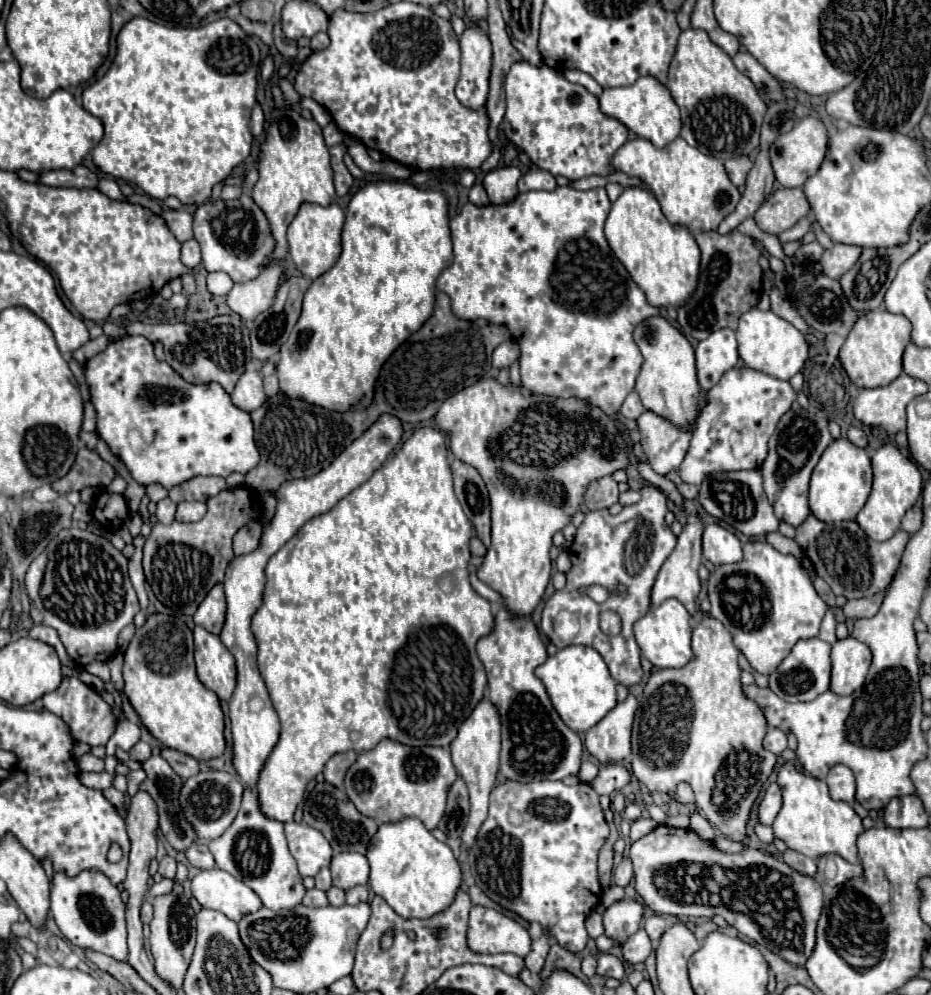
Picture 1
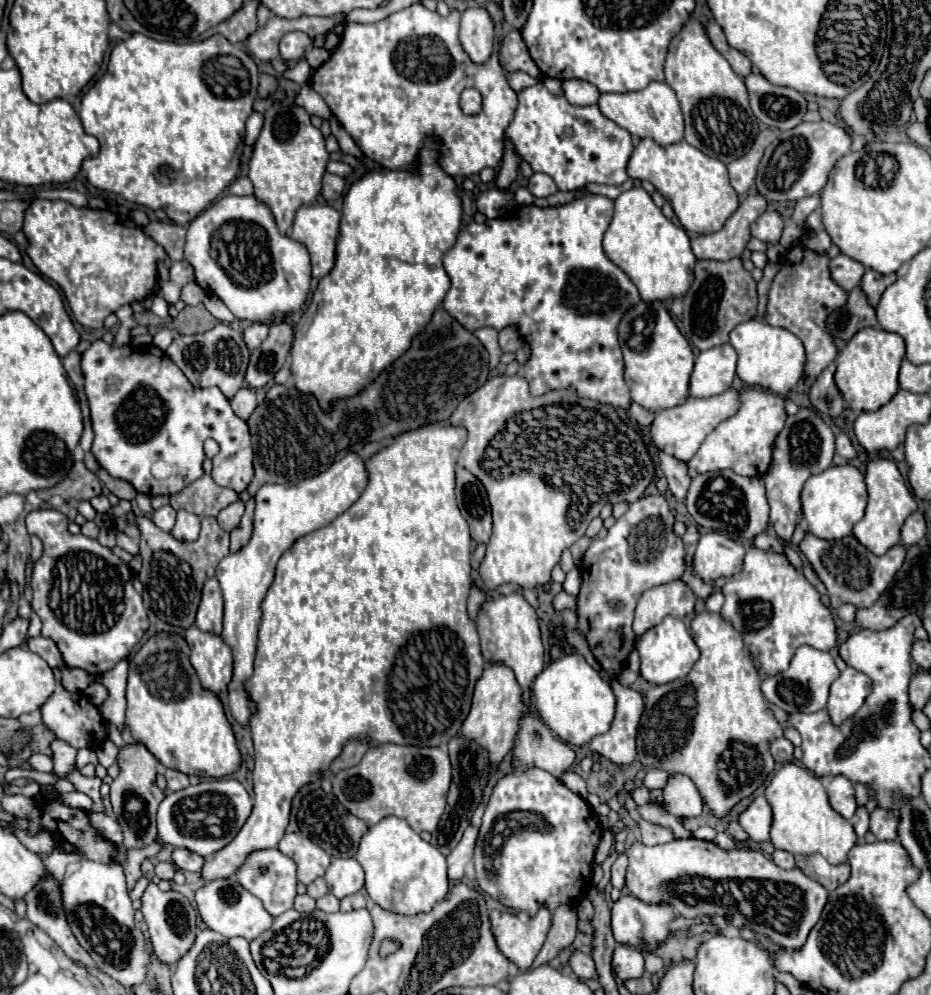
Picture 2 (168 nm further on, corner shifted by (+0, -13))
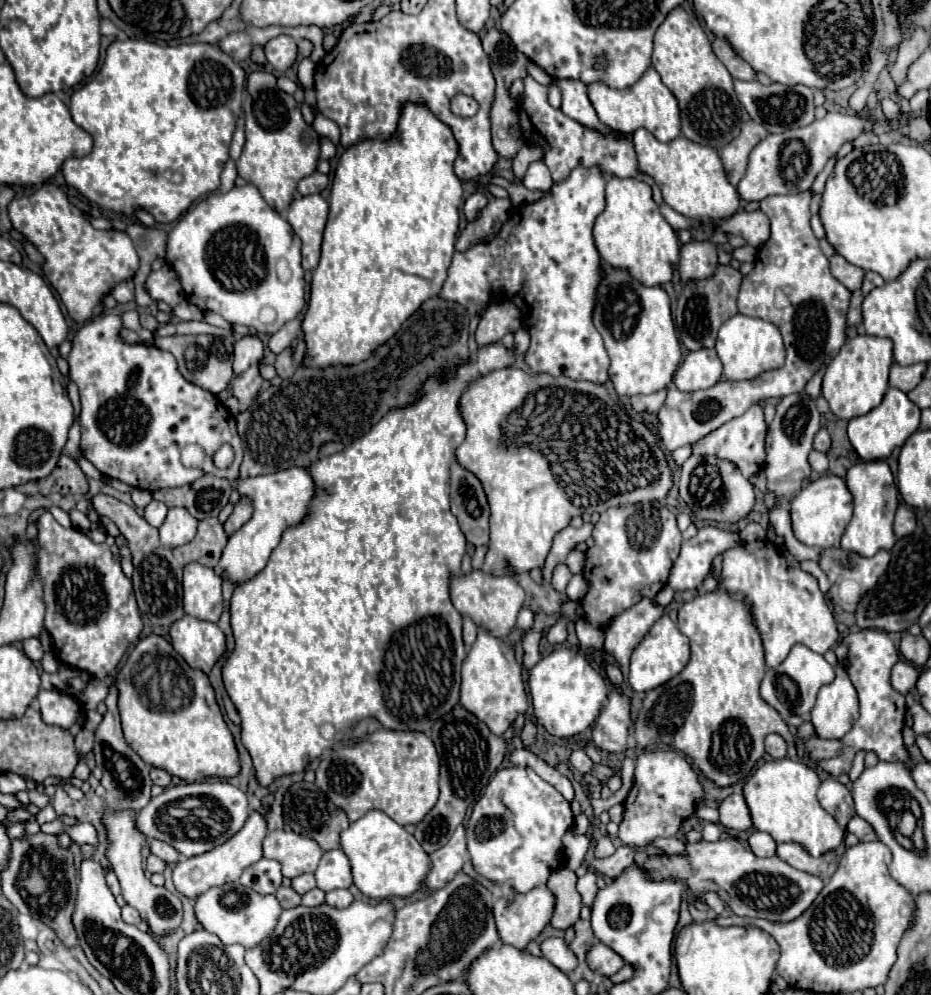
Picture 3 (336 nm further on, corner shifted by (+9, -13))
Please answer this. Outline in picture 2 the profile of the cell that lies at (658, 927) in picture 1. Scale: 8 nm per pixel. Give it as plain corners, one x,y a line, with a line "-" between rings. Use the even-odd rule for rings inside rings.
646,952
644,956
646,956
646,972
648,974
660,972
664,968
664,962
662,962
662,958
656,952

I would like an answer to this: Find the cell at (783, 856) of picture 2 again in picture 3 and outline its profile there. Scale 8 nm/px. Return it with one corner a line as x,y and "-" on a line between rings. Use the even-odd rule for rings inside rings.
755,830
755,832
749,836
747,842
749,842
753,854
763,856
763,858
765,858
765,856
775,856
775,848
777,848
777,844
775,844
775,840
773,840
769,834

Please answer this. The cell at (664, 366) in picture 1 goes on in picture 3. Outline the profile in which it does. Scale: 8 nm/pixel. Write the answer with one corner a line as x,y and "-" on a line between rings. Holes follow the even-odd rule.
603,266
593,324
605,340
605,350
611,358
609,378
619,396
649,394
671,384
683,352
671,316
671,298
661,286
643,286
625,268

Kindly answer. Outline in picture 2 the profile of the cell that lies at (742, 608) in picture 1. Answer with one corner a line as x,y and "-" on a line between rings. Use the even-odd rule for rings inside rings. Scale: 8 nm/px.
756,546
744,556
746,568
722,586
724,606
720,616
742,636
748,654
760,674
780,674
788,668
796,648
812,646
830,650
836,644
832,612
822,606
816,588
782,554
768,554

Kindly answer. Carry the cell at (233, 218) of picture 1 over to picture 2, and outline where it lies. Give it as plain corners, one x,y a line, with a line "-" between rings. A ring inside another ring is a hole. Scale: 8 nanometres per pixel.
222,196
196,216
188,226
184,258
194,266
198,286
208,294
216,294
240,320
270,322
288,312
296,312
304,306
310,290
312,276
306,248
296,240
282,236
268,206
258,202
254,196

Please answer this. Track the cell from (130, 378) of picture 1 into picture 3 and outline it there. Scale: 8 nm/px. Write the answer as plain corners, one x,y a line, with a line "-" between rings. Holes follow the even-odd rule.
107,314
89,320
71,340
73,348
67,364
71,380
79,386
80,449
83,456
105,476
149,492
185,486
203,474
235,480
243,458
243,444
235,428
235,416
217,396
187,382
177,370
171,352
145,344
125,344
119,336
121,328
121,316
-
187,444
201,444
205,448
205,470
183,468
179,454
-
221,444
231,444
235,452
233,464
225,470
215,468
211,460

